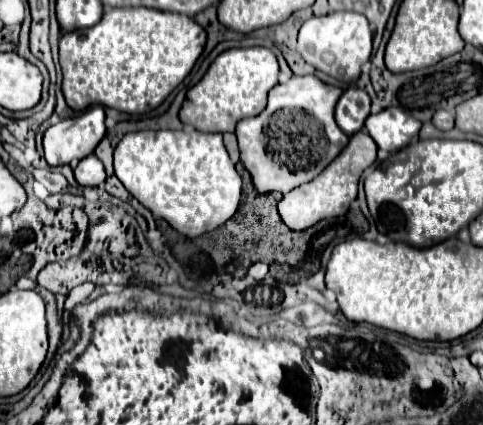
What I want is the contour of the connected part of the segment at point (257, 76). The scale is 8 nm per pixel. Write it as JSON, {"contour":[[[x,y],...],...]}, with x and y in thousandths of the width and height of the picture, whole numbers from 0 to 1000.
{"contour":[[[478,113],[458,122],[424,179],[387,216],[371,278],[416,311],[487,311],[495,282],[532,273],[553,245],[553,216],[573,198],[578,151],[557,113]]]}

